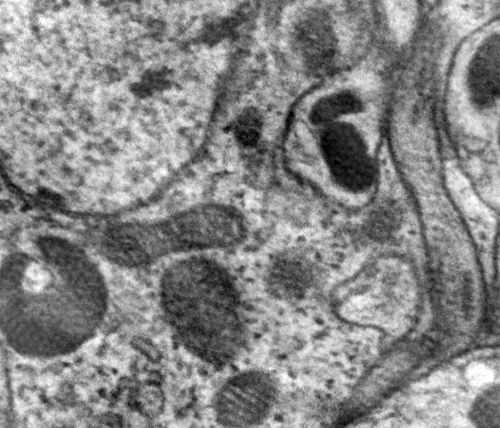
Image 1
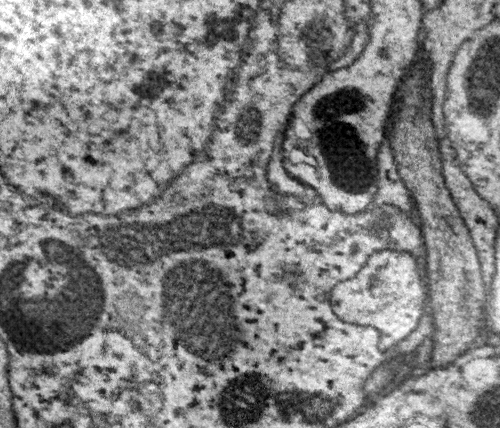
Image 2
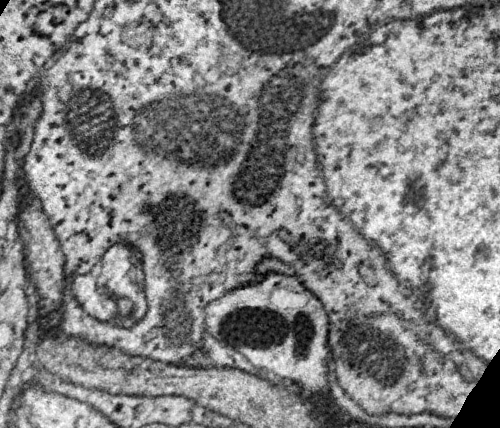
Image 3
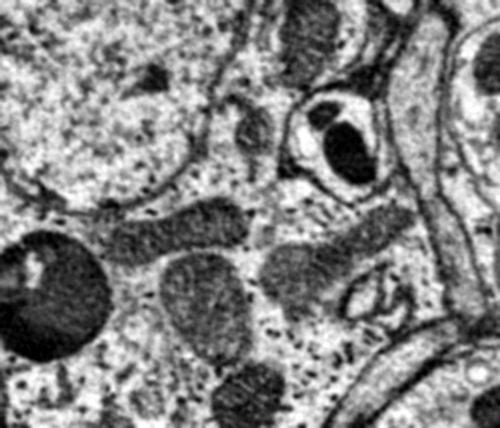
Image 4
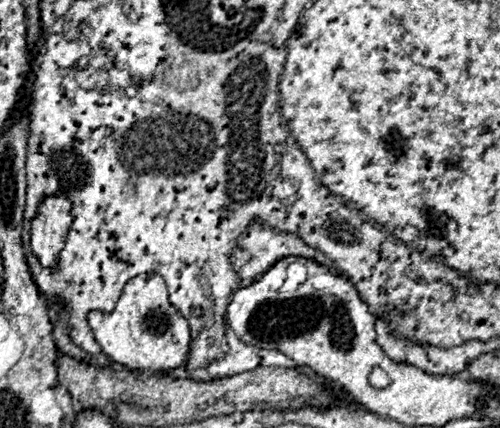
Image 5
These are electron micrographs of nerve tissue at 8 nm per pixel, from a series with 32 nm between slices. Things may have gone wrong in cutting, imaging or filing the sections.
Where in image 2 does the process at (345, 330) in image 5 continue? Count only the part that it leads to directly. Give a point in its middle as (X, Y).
(343, 122)

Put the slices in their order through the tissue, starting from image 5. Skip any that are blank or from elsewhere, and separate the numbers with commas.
5, 2, 1, 3, 4

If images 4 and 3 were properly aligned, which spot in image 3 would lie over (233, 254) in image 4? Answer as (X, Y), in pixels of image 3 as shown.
(223, 180)

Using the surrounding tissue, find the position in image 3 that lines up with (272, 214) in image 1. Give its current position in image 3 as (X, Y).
(239, 233)

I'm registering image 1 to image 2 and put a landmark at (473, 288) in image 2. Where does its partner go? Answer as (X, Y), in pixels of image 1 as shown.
(473, 288)

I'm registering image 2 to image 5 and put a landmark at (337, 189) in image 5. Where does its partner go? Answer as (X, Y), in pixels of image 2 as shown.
(207, 134)

